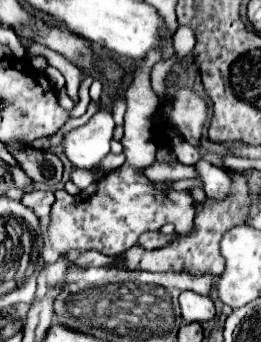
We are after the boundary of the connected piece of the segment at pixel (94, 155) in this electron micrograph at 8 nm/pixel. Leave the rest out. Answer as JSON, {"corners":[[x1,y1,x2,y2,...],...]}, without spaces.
{"corners":[[98,110,86,126,70,130,62,138,66,158,80,170,94,174,94,180,104,178,102,160,110,154,110,140,114,132,114,118,106,110]]}

